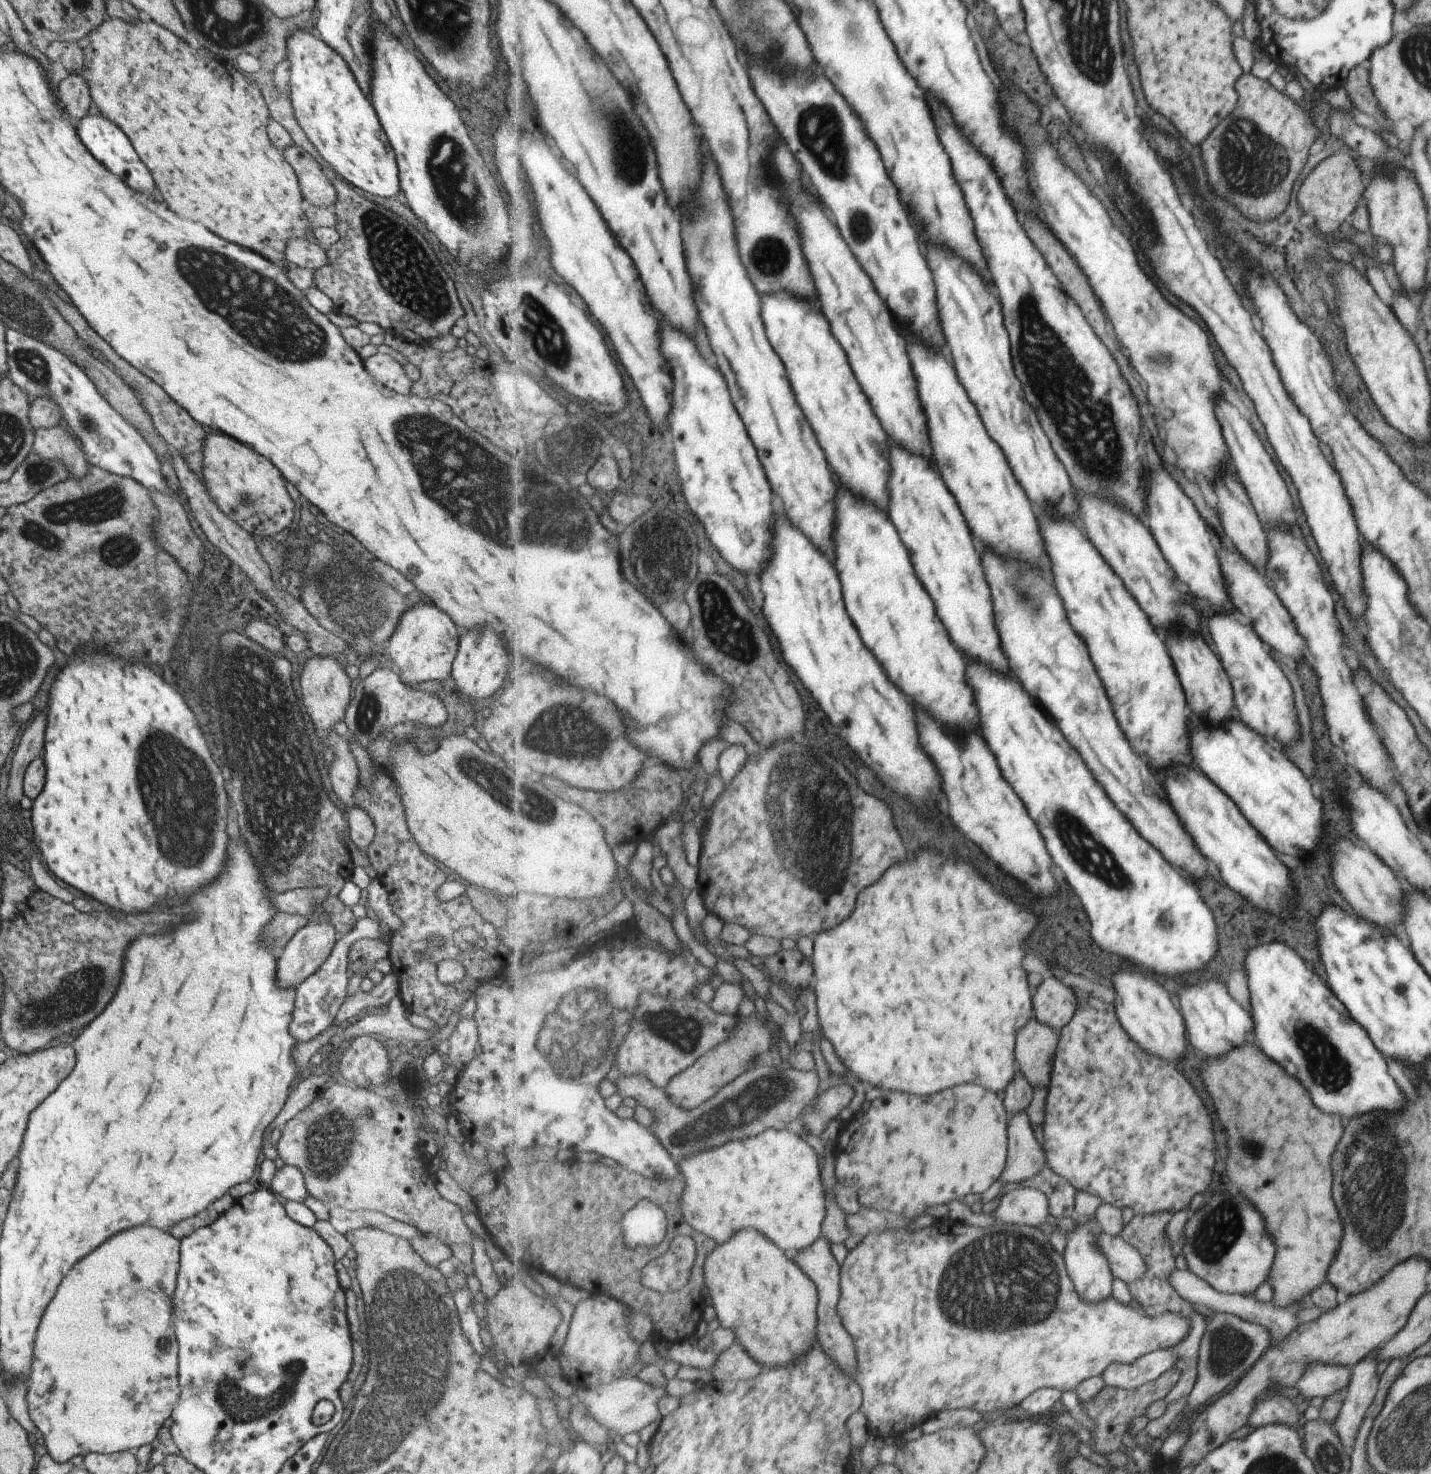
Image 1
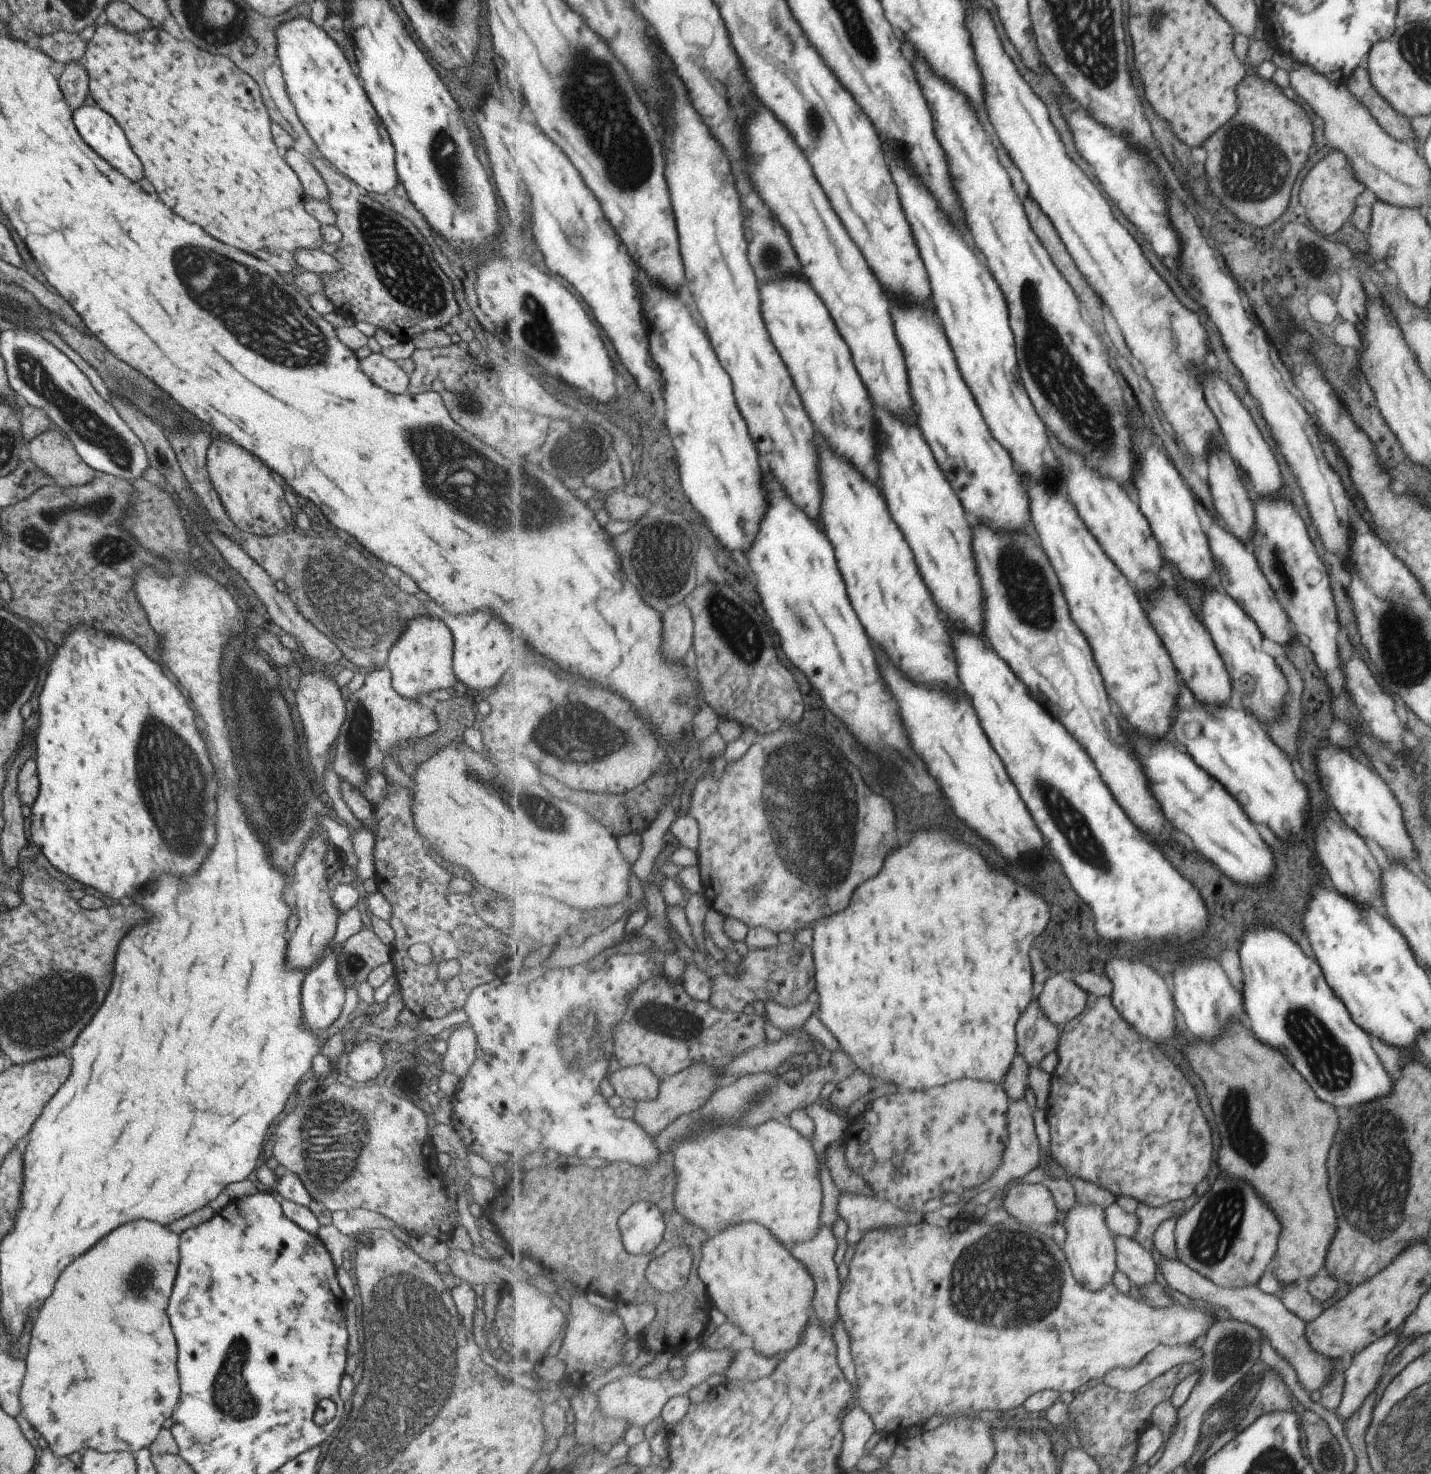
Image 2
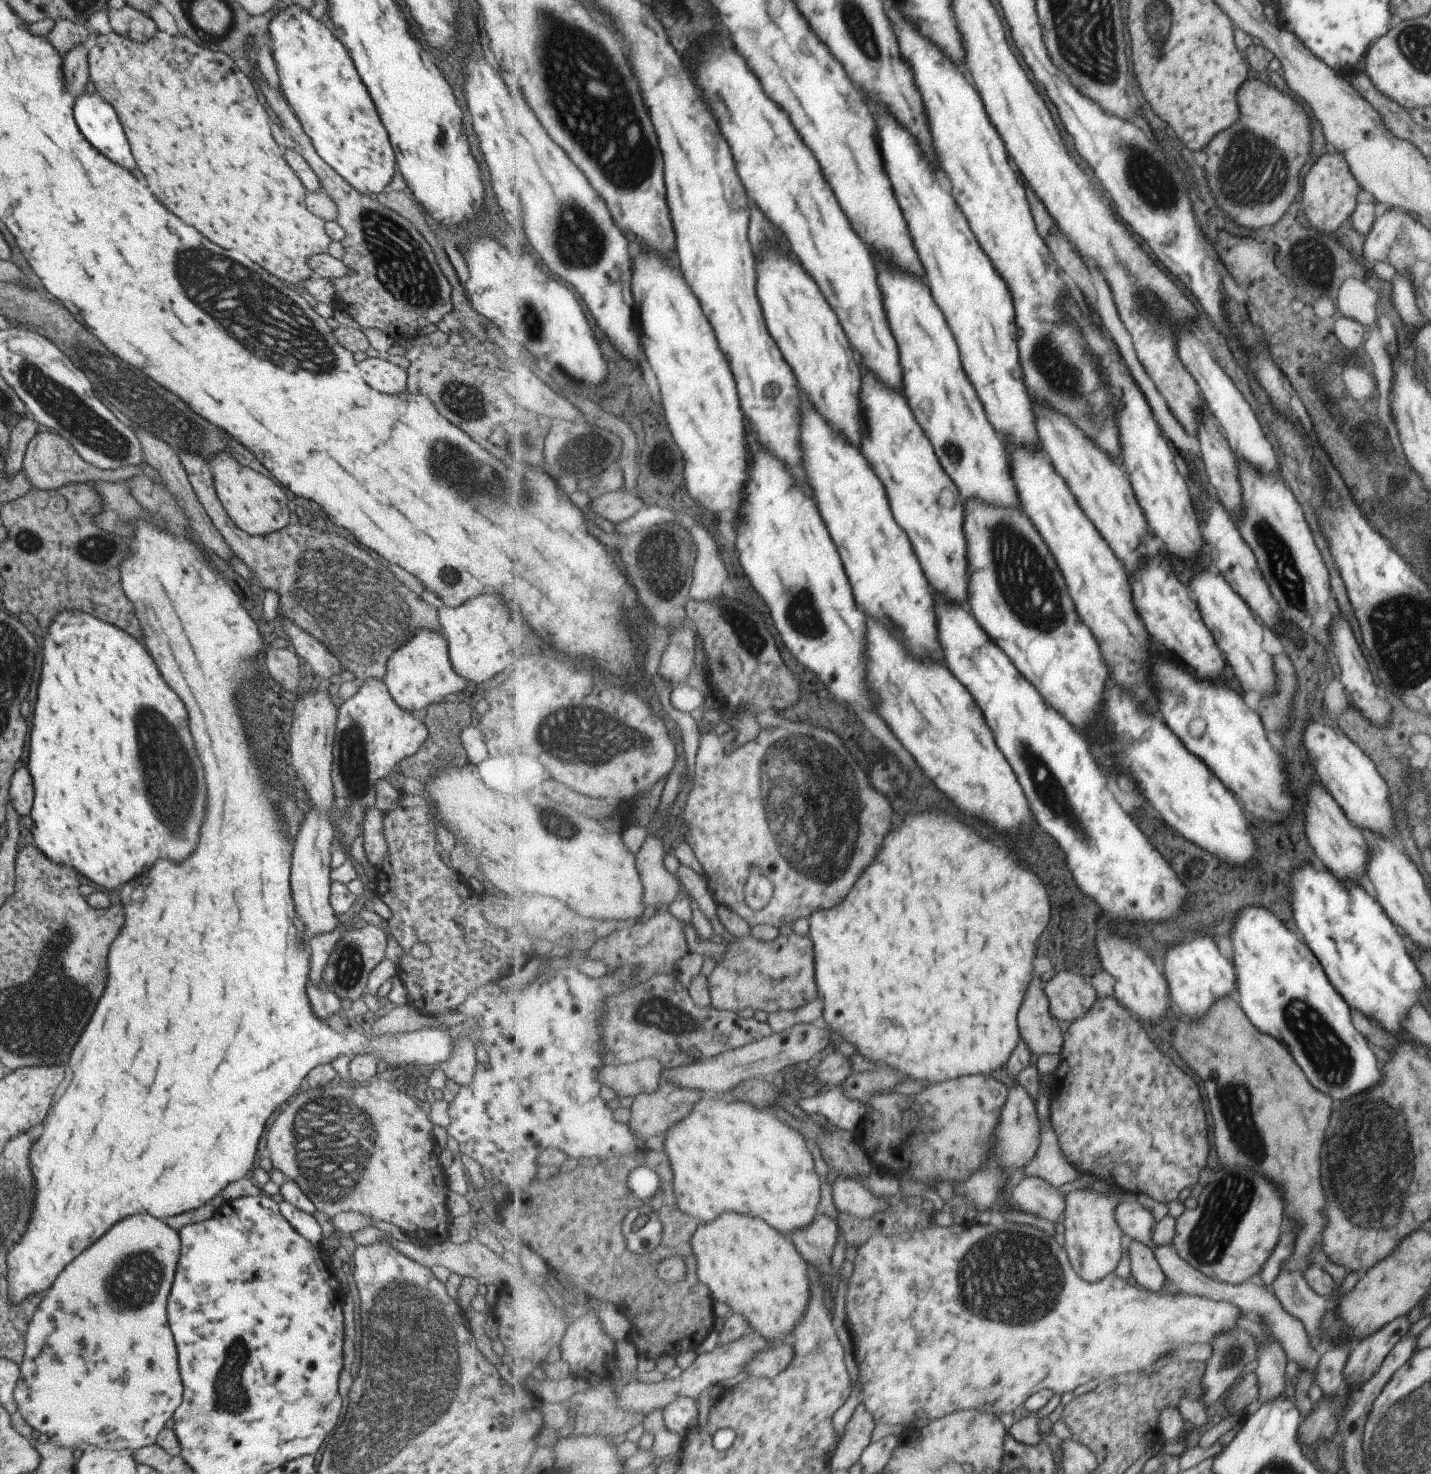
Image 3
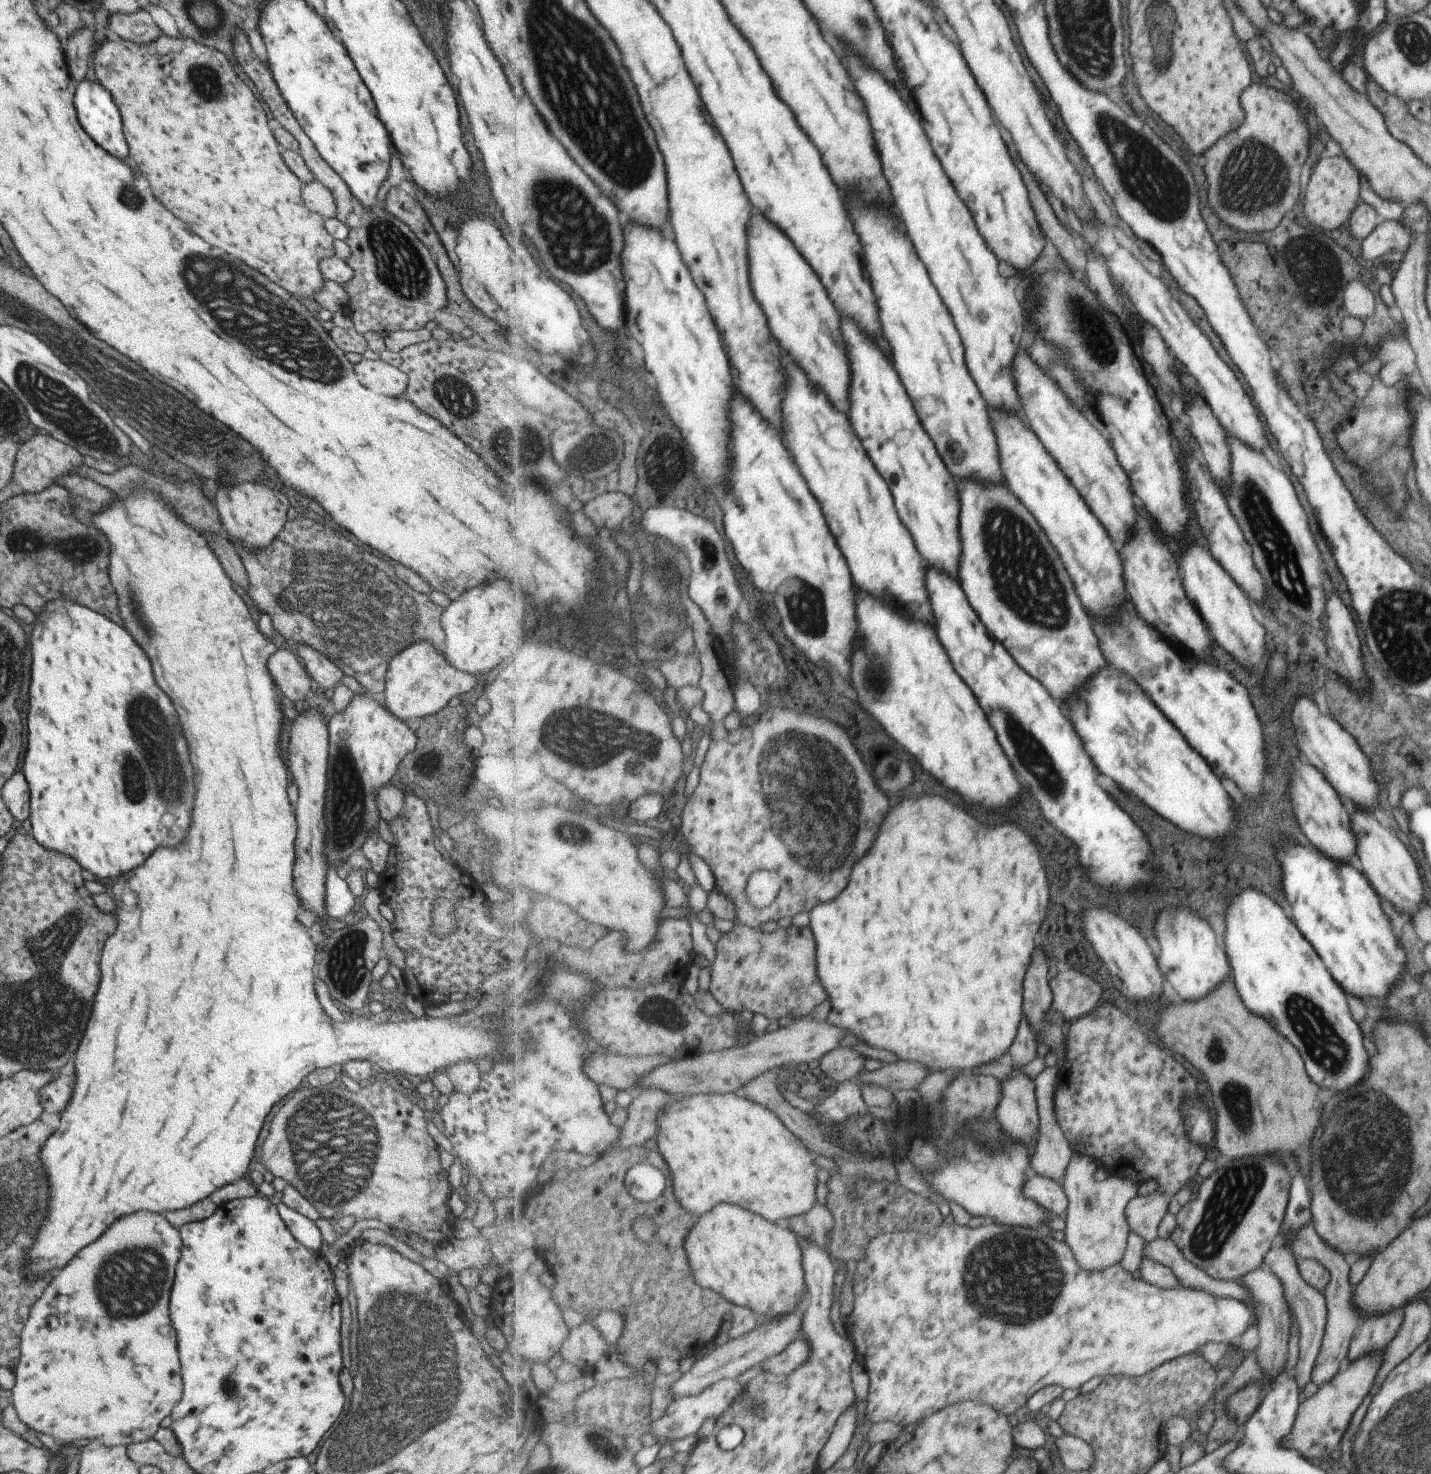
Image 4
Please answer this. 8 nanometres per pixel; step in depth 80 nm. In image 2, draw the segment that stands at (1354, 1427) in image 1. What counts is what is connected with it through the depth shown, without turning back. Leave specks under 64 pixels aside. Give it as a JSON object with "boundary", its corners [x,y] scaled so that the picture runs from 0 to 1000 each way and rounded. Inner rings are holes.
{"boundary":[[[977,904],[963,908],[943,921],[943,925],[939,930],[939,941],[938,948],[933,957],[935,963],[941,964],[953,952],[955,947],[962,941],[969,918],[976,911]]]}

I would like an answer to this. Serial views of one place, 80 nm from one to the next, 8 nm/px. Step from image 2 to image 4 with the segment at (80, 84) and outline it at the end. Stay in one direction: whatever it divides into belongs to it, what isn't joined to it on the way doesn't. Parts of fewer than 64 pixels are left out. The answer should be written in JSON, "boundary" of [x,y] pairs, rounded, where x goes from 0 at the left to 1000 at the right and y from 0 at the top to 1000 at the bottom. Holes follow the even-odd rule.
{"boundary":[[[57,18],[55,21],[47,25],[46,28],[47,30],[43,31],[43,36],[45,37],[47,47],[48,47],[48,52],[53,58],[59,54],[60,42],[64,37],[66,28],[64,18]]]}

